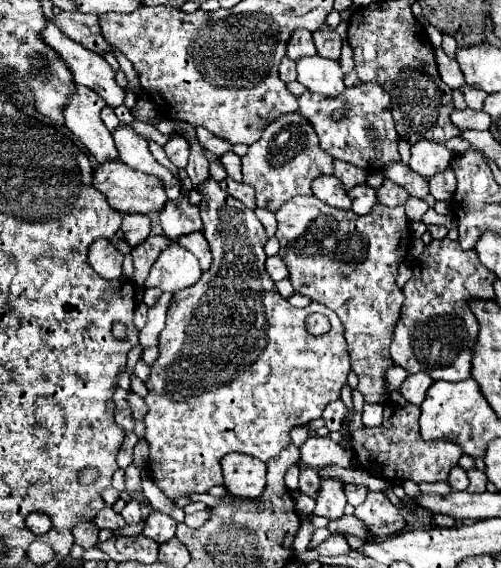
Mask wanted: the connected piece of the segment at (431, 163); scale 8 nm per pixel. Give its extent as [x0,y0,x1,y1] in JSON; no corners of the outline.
[408,141,452,179]

